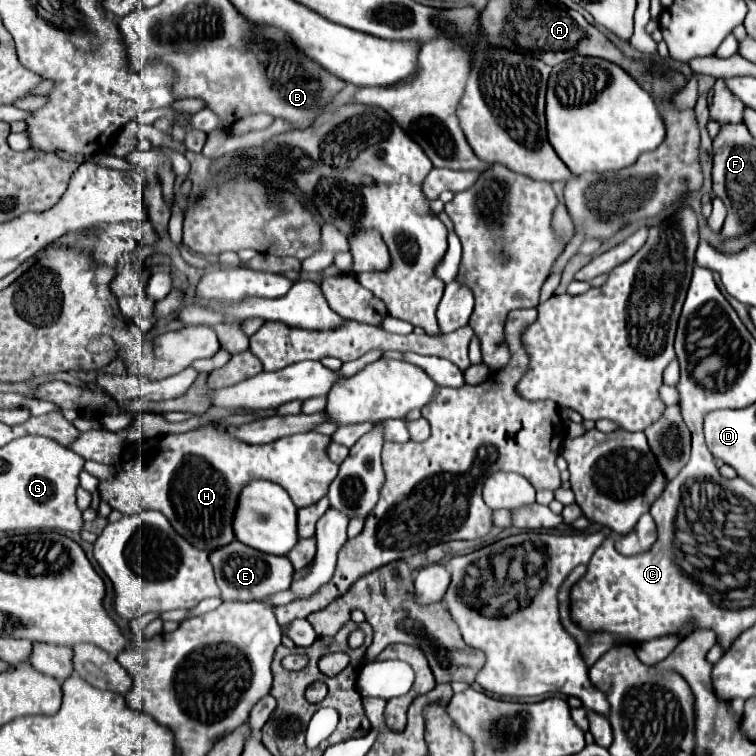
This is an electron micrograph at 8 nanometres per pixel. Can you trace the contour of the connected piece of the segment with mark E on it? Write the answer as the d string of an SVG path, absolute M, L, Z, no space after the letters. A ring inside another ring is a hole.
M238 540L230 542L228 546L220 546L220 550L212 550L208 556L214 566L216 584L222 590L224 600L242 600L242 602L260 600L260 598L266 598L270 594L290 588L294 568L286 556L274 556L274 554L260 552L256 548L244 546Z

